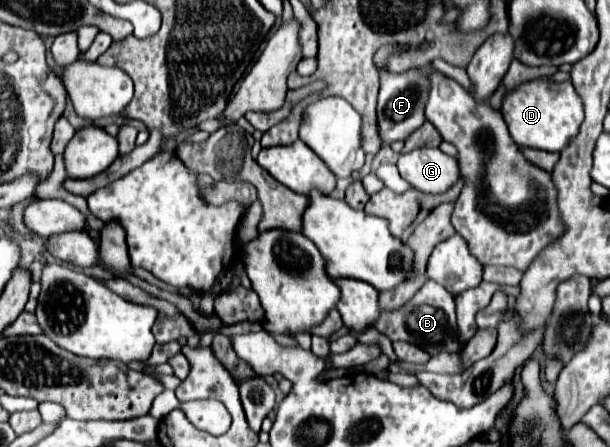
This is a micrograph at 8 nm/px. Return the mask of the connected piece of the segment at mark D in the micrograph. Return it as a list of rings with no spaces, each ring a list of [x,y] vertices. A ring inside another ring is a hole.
[[[538,78],[534,82],[520,84],[514,92],[504,96],[502,116],[508,124],[512,140],[518,146],[562,152],[562,148],[566,148],[566,144],[570,144],[574,136],[578,136],[578,128],[584,120],[584,106],[570,80],[550,82],[548,78]]]

